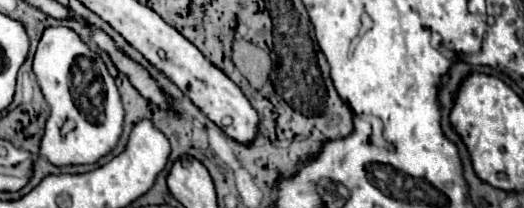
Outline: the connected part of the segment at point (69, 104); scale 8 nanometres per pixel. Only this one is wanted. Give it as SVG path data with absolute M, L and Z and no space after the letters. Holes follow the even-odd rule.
M50 27L40 39L34 57L34 71L38 85L50 105L50 116L44 131L46 159L56 167L66 167L90 165L106 157L122 135L124 109L116 83L102 57L92 51L74 31L66 27ZM88 113L92 115L92 123Z

